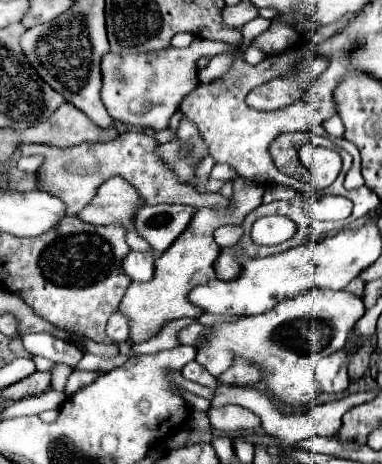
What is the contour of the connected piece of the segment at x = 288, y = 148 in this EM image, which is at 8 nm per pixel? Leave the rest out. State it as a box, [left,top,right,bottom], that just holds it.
[271,133,331,183]

